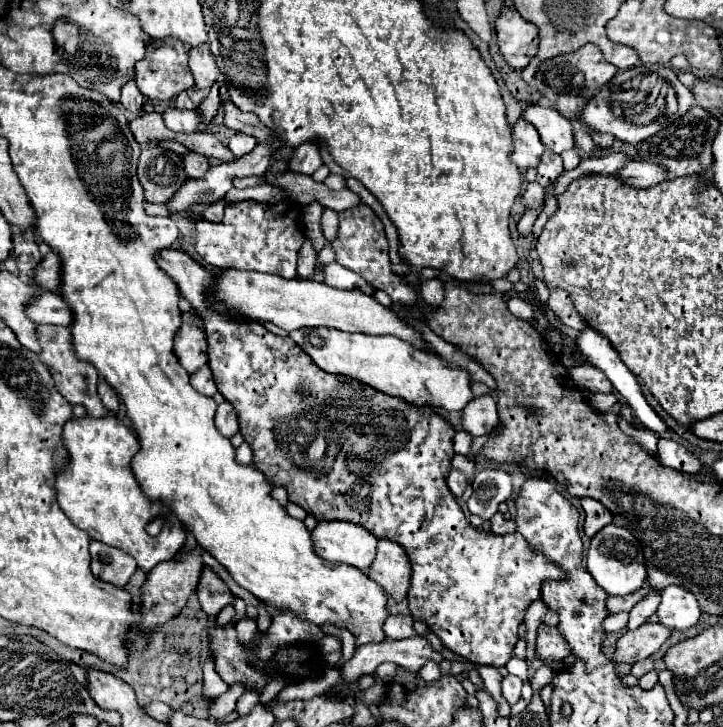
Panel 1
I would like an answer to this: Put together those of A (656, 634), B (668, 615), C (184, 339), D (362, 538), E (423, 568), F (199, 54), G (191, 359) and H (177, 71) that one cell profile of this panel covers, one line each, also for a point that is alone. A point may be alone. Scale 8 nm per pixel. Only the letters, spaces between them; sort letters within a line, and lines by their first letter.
A
B
C G
D
E
F
H

